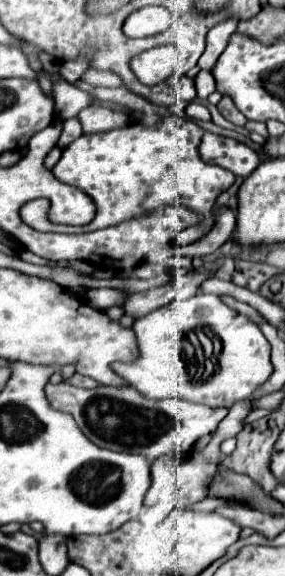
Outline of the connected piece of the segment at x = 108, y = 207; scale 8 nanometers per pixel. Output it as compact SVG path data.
M171 115L155 127L131 123L123 129L113 129L107 133L81 135L63 149L63 155L57 163L59 181L67 181L71 187L81 189L93 199L97 207L93 221L81 227L53 223L49 221L49 201L45 198L29 201L21 209L21 217L29 227L39 231L87 233L99 229L95 225L111 227L115 223L137 219L169 205L183 205L191 207L191 211L199 211L203 219L197 223L197 227L207 229L213 225L211 211L215 199L235 183L235 175L219 165L205 163L199 157L199 143L203 133L205 131L195 121Z

